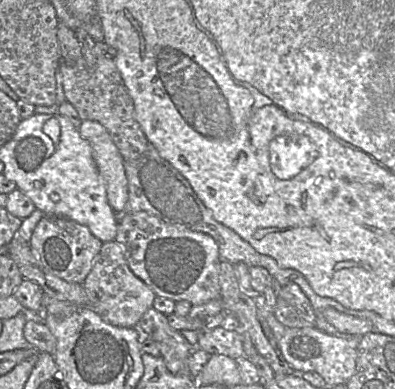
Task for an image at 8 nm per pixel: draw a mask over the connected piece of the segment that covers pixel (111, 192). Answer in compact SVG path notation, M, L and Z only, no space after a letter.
M83 120L78 131L92 148L93 159L106 185L109 205L115 213L123 212L128 201L128 181L124 160L110 134L100 123L91 120Z

